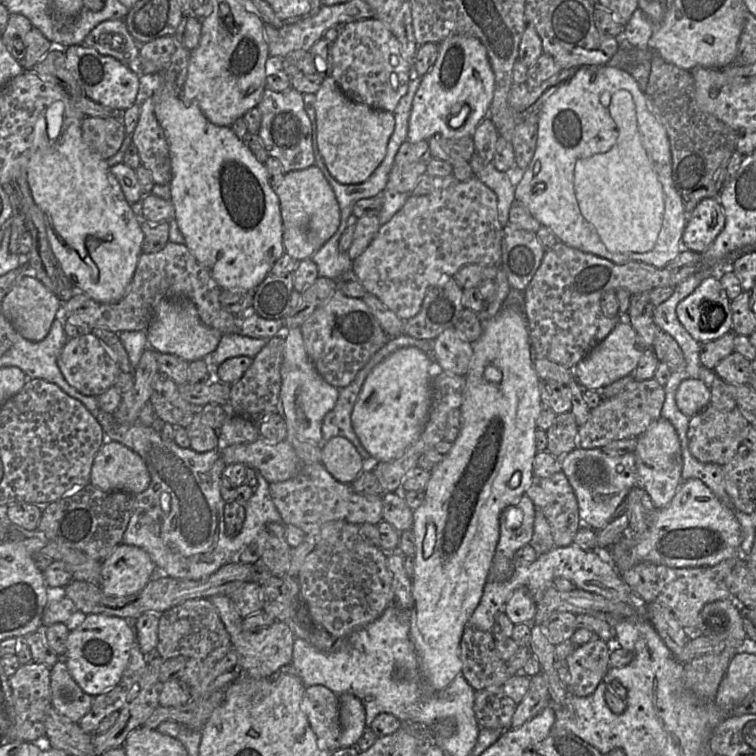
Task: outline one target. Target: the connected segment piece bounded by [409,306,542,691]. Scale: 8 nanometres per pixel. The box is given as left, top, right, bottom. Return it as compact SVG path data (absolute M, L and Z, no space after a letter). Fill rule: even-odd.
M505 306L490 320L483 325L483 330L479 339L473 344L473 354L470 359L468 370L465 375L465 387L463 390L462 404L459 408L461 413L461 428L458 437L452 443L452 447L447 456L439 462L430 472L430 479L424 491L425 498L422 504L413 510L412 531L415 537L415 573L412 580L413 608L411 611L411 621L409 636L416 650L420 661L421 671L424 680L428 683L432 691L445 689L454 680L456 675L462 672L462 661L460 658L460 641L465 627L469 624L470 617L477 608L484 590L484 586L489 577L490 567L496 552L496 547L500 537L500 516L509 506L517 505L519 500L531 486L533 474L533 460L536 453L535 431L537 419L541 411L540 379L534 368L534 357L530 347L528 322L520 306ZM493 365L501 370L502 380L498 384L485 380L483 372L486 366ZM514 472L521 473L521 482L518 487L510 488L508 482Z

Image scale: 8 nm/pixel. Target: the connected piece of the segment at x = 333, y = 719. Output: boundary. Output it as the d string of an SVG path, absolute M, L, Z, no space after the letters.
M323 685L306 687L301 709L305 712L320 746L330 752L341 748L340 699Z

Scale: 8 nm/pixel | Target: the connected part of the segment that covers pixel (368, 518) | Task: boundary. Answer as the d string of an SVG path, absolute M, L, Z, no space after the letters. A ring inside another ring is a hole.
M322 463L302 464L293 478L269 483L269 491L284 525L294 525L305 534L317 532L324 523L334 520L344 520L356 525L377 525L383 521L382 496L356 493L351 484L337 481Z

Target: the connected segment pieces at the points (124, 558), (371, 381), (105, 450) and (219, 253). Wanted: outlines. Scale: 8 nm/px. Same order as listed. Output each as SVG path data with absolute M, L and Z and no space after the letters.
M120 543L101 562L100 589L107 596L134 594L158 574L158 568L142 548Z
M404 347L394 351L384 360L382 360L378 365L376 365L371 370L369 375L366 377L363 386L361 388L361 391L358 395L358 399L354 405L351 414L351 422L353 430L357 435L358 439L360 440L361 444L366 449L366 451L372 457L372 462L388 462L394 460L395 458L401 456L405 452L405 450L419 438L420 434L424 429L430 410L431 382L435 373L436 373L436 363L428 354L426 354L425 352L416 347Z
M105 441L95 455L89 483L103 491L138 494L145 491L151 476L143 459L116 441Z
M164 72L140 74L139 87L152 98L154 114L169 146L171 202L184 244L222 290L253 292L254 297L256 287L270 274L275 261L285 254L279 198L268 182L266 167L230 127L211 123L196 104L172 95L166 87Z

